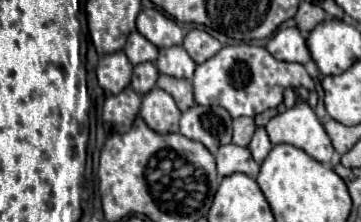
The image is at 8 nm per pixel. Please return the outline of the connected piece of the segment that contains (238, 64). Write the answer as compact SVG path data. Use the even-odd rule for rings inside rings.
M241 43L241 45L229 45L229 47L223 47L217 55L213 55L211 59L207 59L205 63L197 65L193 74L193 91L195 91L195 101L199 105L221 105L225 107L231 117L255 117L267 109L275 109L283 103L283 93L285 89L301 89L305 87L307 91L313 91L315 89L315 83L313 79L309 77L309 73L305 71L305 67L301 63L285 63L285 61L277 61L271 53L265 51L265 47L257 47L257 45L247 45L247 43Z

